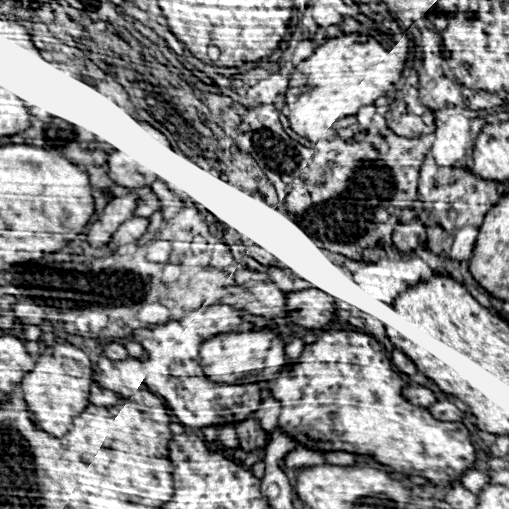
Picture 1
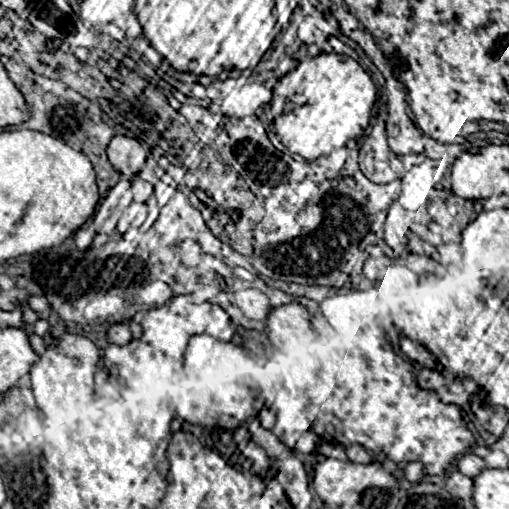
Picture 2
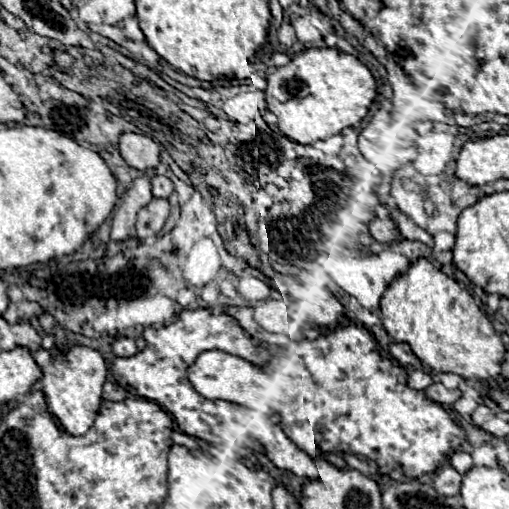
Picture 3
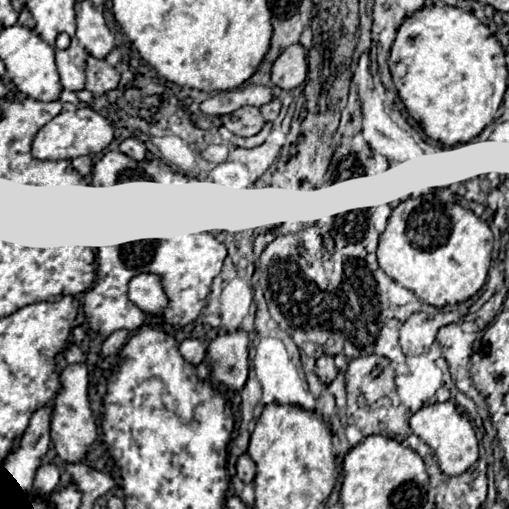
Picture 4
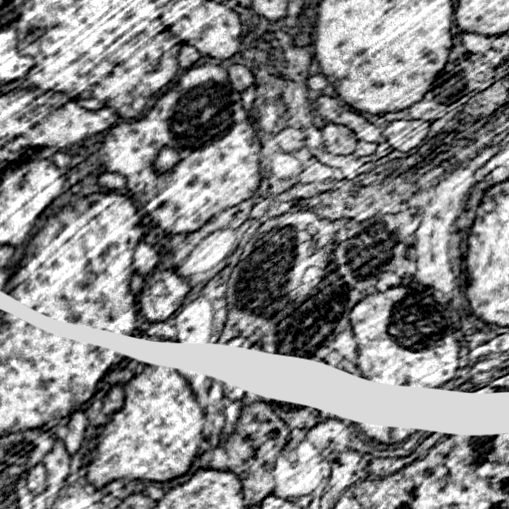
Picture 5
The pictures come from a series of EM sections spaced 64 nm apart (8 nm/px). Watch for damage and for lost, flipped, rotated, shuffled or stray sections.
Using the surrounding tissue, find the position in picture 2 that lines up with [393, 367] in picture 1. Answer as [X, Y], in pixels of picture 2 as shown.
[399, 353]

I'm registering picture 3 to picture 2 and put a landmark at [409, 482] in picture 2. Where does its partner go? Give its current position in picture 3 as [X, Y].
[395, 477]

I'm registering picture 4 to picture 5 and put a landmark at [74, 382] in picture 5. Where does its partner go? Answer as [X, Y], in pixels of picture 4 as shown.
[210, 486]

